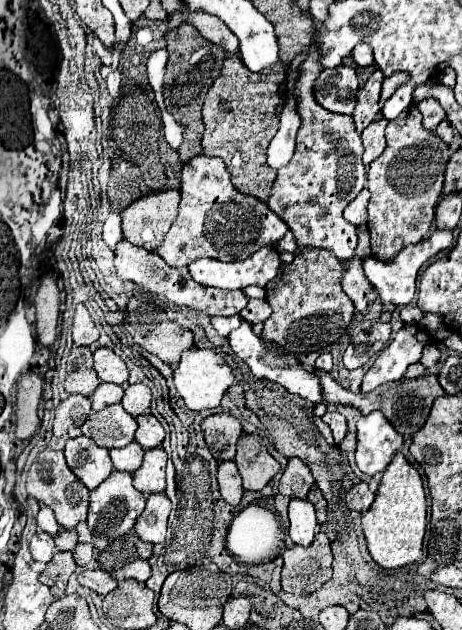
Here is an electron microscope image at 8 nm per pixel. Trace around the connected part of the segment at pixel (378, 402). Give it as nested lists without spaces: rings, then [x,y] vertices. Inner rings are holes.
[[[314,370],[314,374],[320,378],[322,398],[328,402],[328,410],[334,410],[338,404],[360,408],[362,414],[370,414],[372,410],[382,410],[382,412],[386,414],[386,418],[392,422],[392,426],[394,426],[402,436],[414,436],[414,434],[424,426],[424,422],[426,422],[426,418],[428,418],[428,412],[430,412],[430,408],[432,408],[434,398],[446,394],[434,374],[426,374],[426,376],[416,378],[416,380],[402,378],[402,380],[398,380],[398,382],[384,384],[384,386],[376,388],[376,390],[370,392],[370,394],[344,390],[328,372]]]

